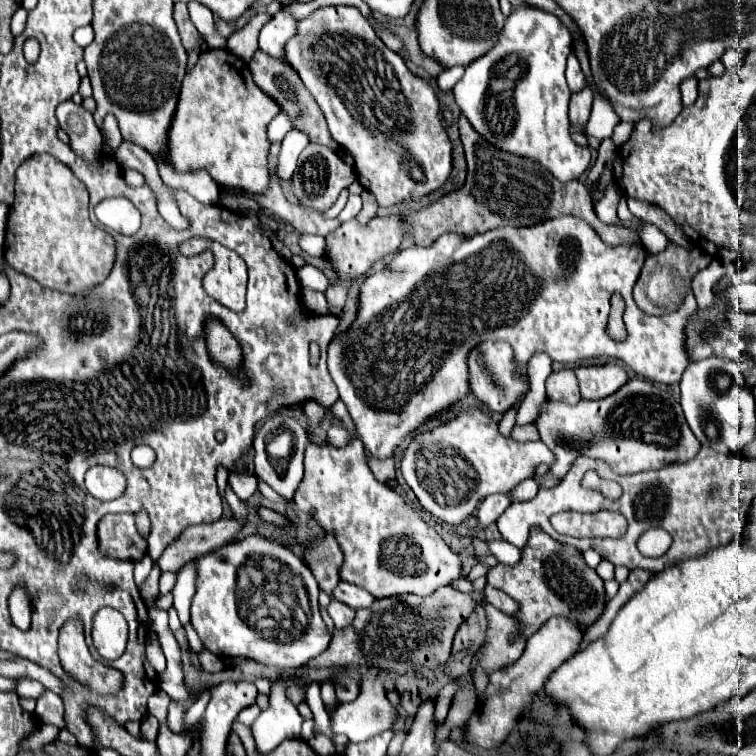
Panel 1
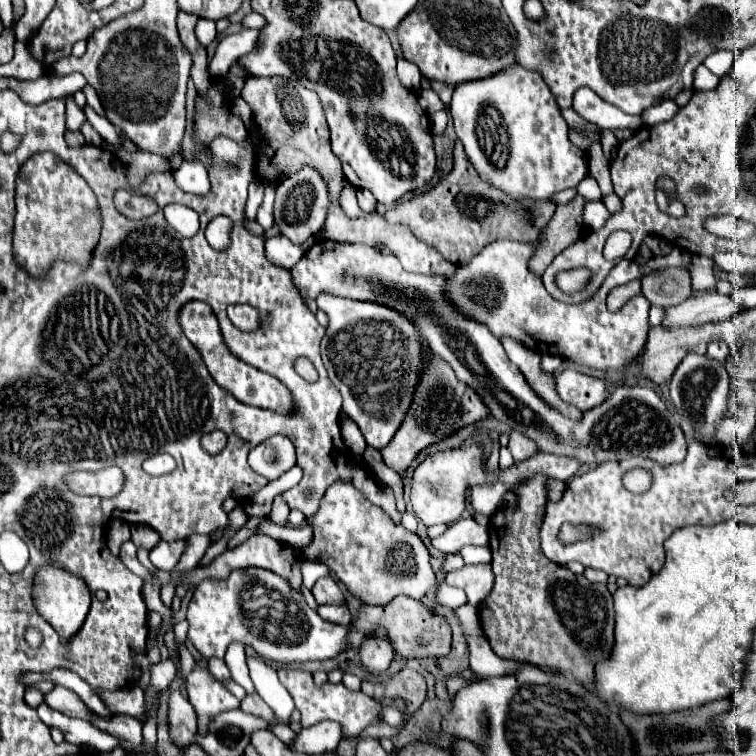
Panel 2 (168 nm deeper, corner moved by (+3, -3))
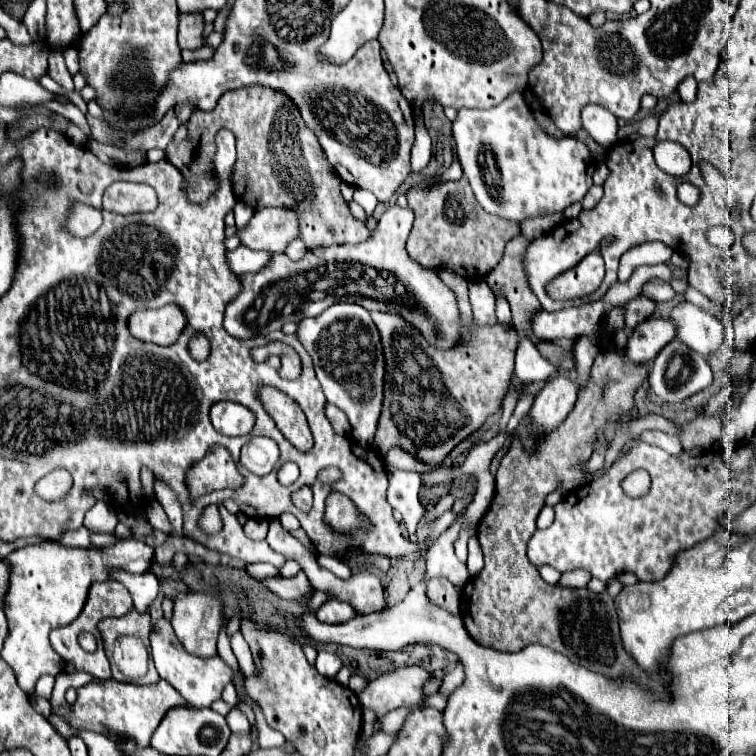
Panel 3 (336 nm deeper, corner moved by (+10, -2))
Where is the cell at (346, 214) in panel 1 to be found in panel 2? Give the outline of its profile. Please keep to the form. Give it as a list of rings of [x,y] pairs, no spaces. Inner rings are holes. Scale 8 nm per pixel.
[[[357,189],[357,199],[359,199],[359,207],[365,211],[365,213],[369,213],[369,211],[373,211],[375,209],[375,197],[371,195],[371,191],[367,191],[367,189]]]

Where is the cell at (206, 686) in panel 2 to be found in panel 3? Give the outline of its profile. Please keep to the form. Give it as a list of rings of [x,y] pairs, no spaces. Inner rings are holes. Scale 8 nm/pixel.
[[[160,618],[154,624],[150,632],[150,642],[152,642],[152,658],[160,678],[166,680],[170,686],[174,686],[180,692],[180,696],[186,698],[186,702],[190,702],[190,706],[194,708],[206,708],[214,700],[220,700],[224,686],[232,682],[232,668],[220,656],[198,658],[194,654],[188,654],[180,644],[180,640],[176,638],[170,620],[166,618]]]

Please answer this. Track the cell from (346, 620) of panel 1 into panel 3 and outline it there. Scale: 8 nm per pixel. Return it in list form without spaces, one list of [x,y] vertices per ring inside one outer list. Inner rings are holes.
[[[334,596],[328,598],[322,604],[322,608],[316,612],[316,618],[320,622],[326,622],[326,624],[342,624],[342,622],[348,622],[350,618],[354,618],[354,616],[356,616],[356,610],[348,602],[334,598]]]

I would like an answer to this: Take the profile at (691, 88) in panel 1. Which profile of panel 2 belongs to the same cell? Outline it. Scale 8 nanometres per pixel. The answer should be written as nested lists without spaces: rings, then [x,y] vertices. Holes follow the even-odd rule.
[[[665,99],[653,107],[649,107],[647,111],[643,111],[643,123],[645,125],[653,125],[653,123],[661,123],[667,121],[671,117],[675,117],[679,113],[679,105],[673,99]]]

